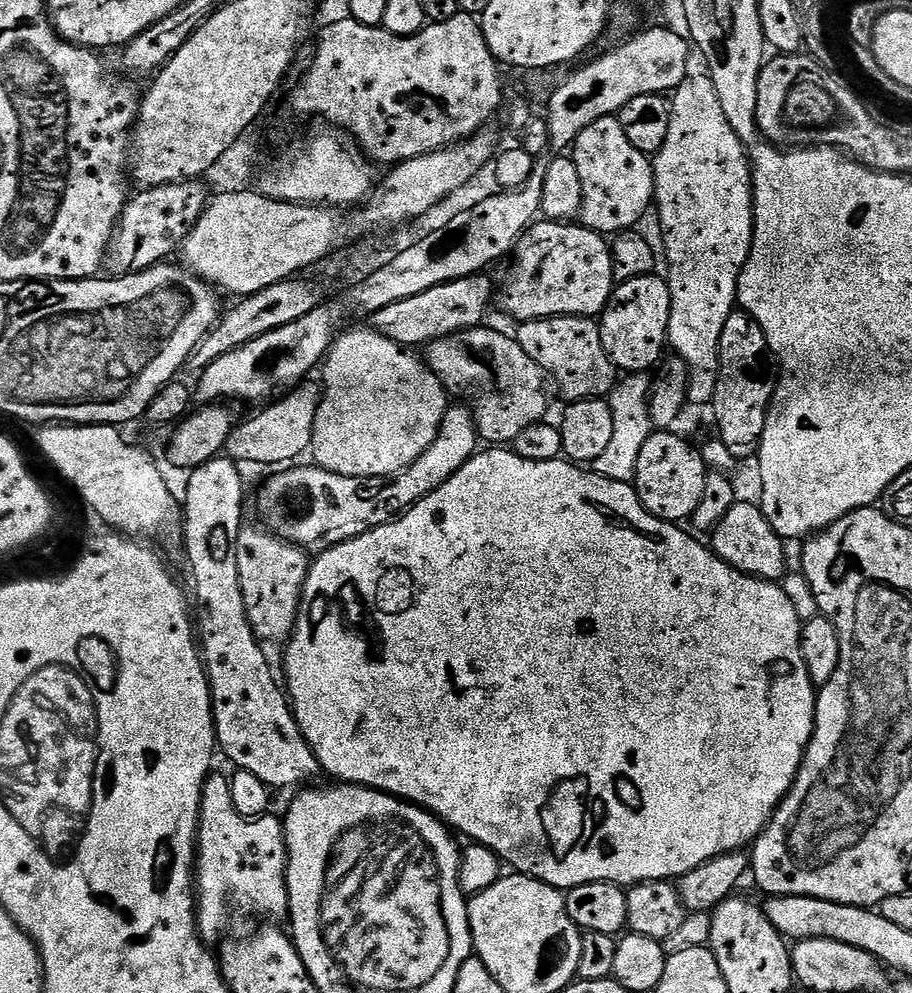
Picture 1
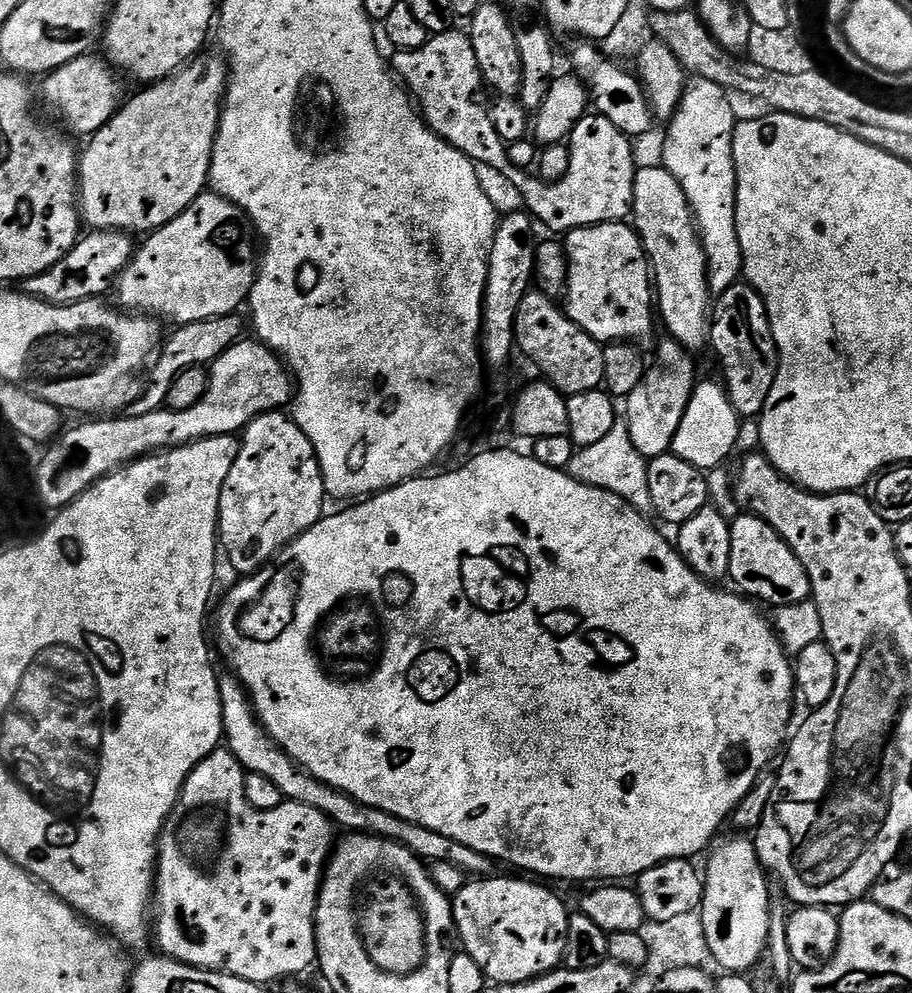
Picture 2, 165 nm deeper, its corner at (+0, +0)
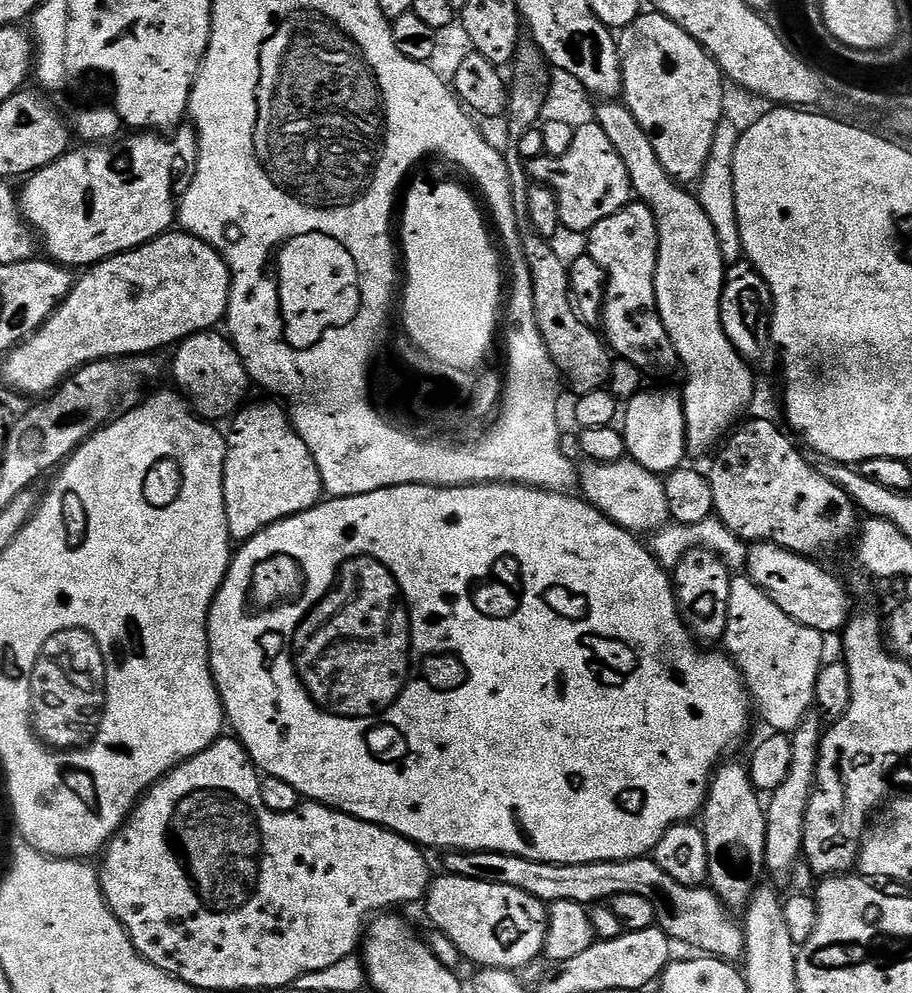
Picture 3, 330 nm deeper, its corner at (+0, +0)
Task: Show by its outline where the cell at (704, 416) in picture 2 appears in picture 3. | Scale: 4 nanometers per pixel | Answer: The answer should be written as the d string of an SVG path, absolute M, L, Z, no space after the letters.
M614 100L601 103L596 109L596 122L609 135L610 142L622 157L622 162L626 162L626 174L630 174L635 199L646 205L656 219L660 239L658 262L654 274L656 305L658 314L666 326L666 334L670 334L676 347L676 355L682 365L682 372L684 368L682 403L687 451L691 455L693 452L696 456L704 456L708 451L711 453L737 427L741 419L739 416L743 417L747 413L748 403L752 400L752 391L756 385L753 369L747 360L740 357L740 352L732 345L730 338L726 338L726 330L722 330L720 303L726 265L722 258L722 250L718 246L718 234L714 234L714 222L706 218L706 210L700 205L699 199L693 193L691 196L688 193L691 191L685 185L678 184L673 176L666 174L646 132L626 105Z

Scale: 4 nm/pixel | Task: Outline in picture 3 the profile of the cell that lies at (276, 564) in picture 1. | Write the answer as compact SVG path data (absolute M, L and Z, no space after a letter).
M268 402L272 404L252 404L241 407L239 411L231 417L232 433L229 431L226 436L226 451L224 453L224 501L226 502L226 522L228 523L228 535L233 541L243 542L251 538L254 534L258 534L264 528L268 528L271 524L276 524L279 520L290 518L299 512L310 510L315 504L321 503L322 497L325 495L324 483L318 474L318 466L314 462L314 454L310 454L310 450L306 450L306 442L302 442L302 438L294 430L294 426L288 421L288 414L283 407L276 402Z

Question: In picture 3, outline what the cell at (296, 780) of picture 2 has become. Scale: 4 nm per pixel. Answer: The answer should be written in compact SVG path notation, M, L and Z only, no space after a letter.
M455 850L449 851L448 856L444 860L447 875L461 876L462 878L474 878L474 882L490 882L491 884L497 884L498 886L514 886L514 890L522 890L526 894L530 894L534 898L538 898L546 906L557 904L558 902L578 902L585 906L600 906L605 902L611 902L618 894L638 894L642 898L646 898L646 902L650 902L650 906L654 906L656 911L656 924L661 928L667 936L671 936L673 941L679 942L680 940L684 944L689 944L692 948L697 948L695 951L700 954L707 954L714 956L722 960L729 962L740 962L744 959L744 930L738 923L731 911L724 907L724 903L716 896L716 893L712 891L711 887L701 886L695 888L694 886L682 886L682 882L674 882L674 878L670 878L670 874L666 874L666 870L662 870L662 866L658 866L655 859L641 858L639 860L615 860L614 862L590 862L589 864L551 864L550 862L538 862L537 860L531 860L530 858L518 858L517 856L511 856L510 854L502 854L501 852L458 852Z

